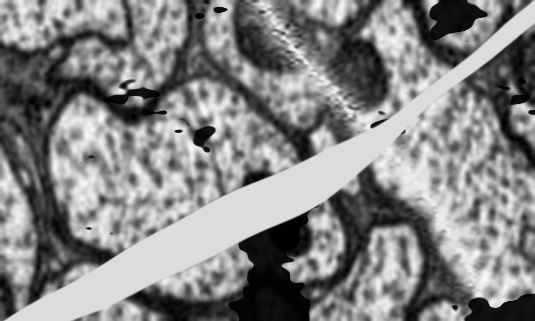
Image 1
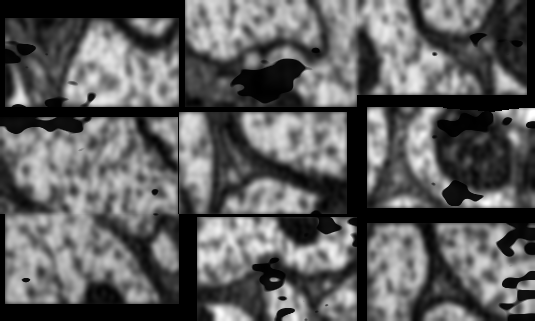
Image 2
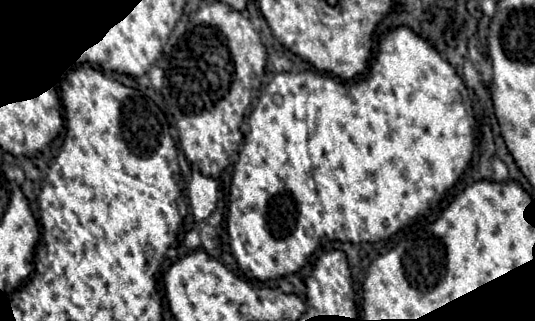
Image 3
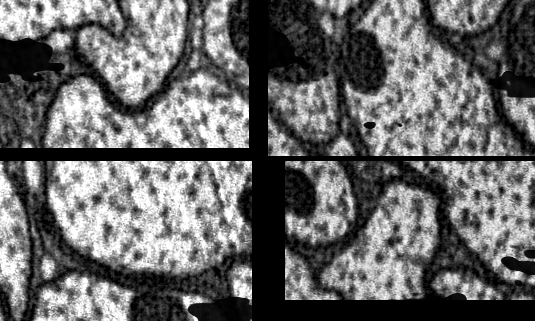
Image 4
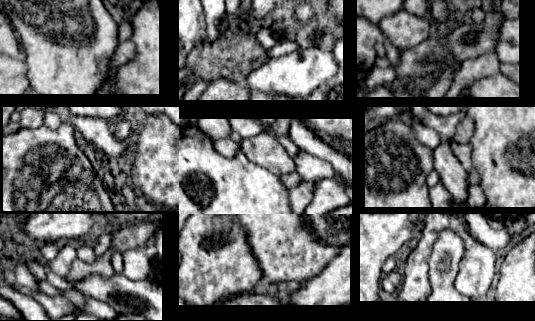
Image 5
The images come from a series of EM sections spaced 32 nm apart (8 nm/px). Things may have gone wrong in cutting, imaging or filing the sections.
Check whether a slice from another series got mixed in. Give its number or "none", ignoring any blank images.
5

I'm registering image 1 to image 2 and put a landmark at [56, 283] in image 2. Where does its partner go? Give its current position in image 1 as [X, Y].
[215, 171]

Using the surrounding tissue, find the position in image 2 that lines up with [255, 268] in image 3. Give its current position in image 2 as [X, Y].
[345, 253]

